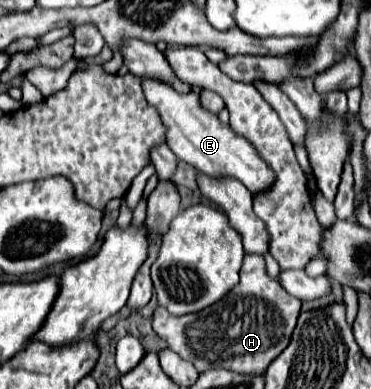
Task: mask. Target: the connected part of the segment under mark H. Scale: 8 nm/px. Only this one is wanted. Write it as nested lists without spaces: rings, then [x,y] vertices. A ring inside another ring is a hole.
[[[248,253],[240,271],[240,283],[214,305],[182,317],[156,307],[152,329],[182,359],[188,359],[200,373],[208,369],[232,369],[240,373],[264,373],[266,367],[286,349],[296,327],[300,301],[284,293],[282,285],[266,271],[264,257]]]

